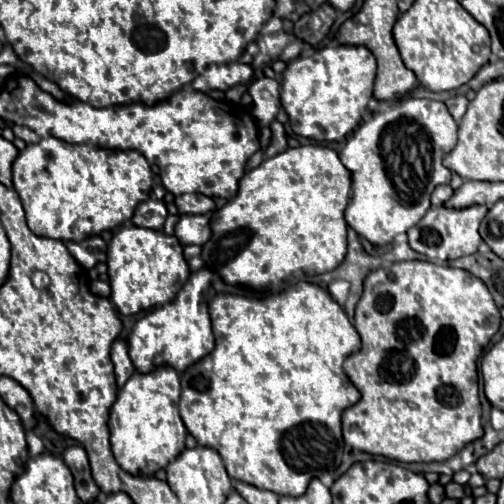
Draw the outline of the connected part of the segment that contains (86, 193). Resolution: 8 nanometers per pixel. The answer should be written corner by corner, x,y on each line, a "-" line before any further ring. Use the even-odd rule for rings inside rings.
42,138
38,144
30,144
26,146
24,152
18,154
18,158
14,160
14,190
18,192
22,204
24,204
24,210
26,210
26,220
28,220
28,226
34,234
38,236
46,236
46,238
54,238
54,240
62,240
62,242
68,242
68,240
82,240
84,236
96,236
104,230
112,230
120,224
124,224
126,220
132,218
136,206
140,202
144,202
152,190
152,170
150,170
150,164
146,162
146,158
136,152
136,150
108,150
108,148
96,148
92,144
68,144
60,138

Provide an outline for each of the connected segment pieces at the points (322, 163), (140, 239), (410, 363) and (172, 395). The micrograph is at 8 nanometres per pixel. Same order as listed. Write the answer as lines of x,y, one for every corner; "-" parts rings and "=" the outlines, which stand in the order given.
306,144
266,158
258,168
244,174
238,194
214,212
210,220
212,238
202,246
204,266
218,272
228,284
246,284
268,290
276,290
296,270
304,270
310,276
330,272
344,260
348,250
344,210
350,200
350,188
352,172
344,168
338,152
328,146
=
122,226
108,242
108,276
112,286
110,300
118,312
136,314
172,302
184,280
188,280
190,268
176,236
168,236
162,230
=
420,260
394,262
388,268
372,270
366,276
366,280
364,280
364,294
362,294
360,302
356,304
356,314
354,314
354,328
358,330
358,334
362,338
362,350
354,352
344,362
346,376
352,380
352,384
362,394
360,402
356,402
354,406
346,408
344,414
342,414
344,442
350,444
356,450
362,450
362,452
368,452
368,454
374,454
374,456
394,458
394,460
400,460
400,462
440,462
440,460
452,458
468,442
484,436
484,428
480,424
480,398
478,398
478,368
476,368
476,360
478,360
480,352
488,346
490,338
498,332
500,320
502,320
500,318
500,310
494,304
492,294
488,292
486,284
480,278
476,278
474,274
466,272
466,270
452,268
452,266
438,266
438,264
420,262
=
162,364
148,374
134,372
132,378
118,390
118,398
110,408
110,444
116,462
130,474
148,474
166,468
182,450
186,440
186,426
178,414
180,378
178,372

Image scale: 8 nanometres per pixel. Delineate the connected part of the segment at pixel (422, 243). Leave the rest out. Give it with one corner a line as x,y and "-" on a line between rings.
432,206
426,216
408,230
408,244
412,250
428,256
432,262
446,264
448,260
456,260
460,256
474,254
482,242
478,234
480,220
486,216
488,206
468,206
468,208
446,208
446,206

